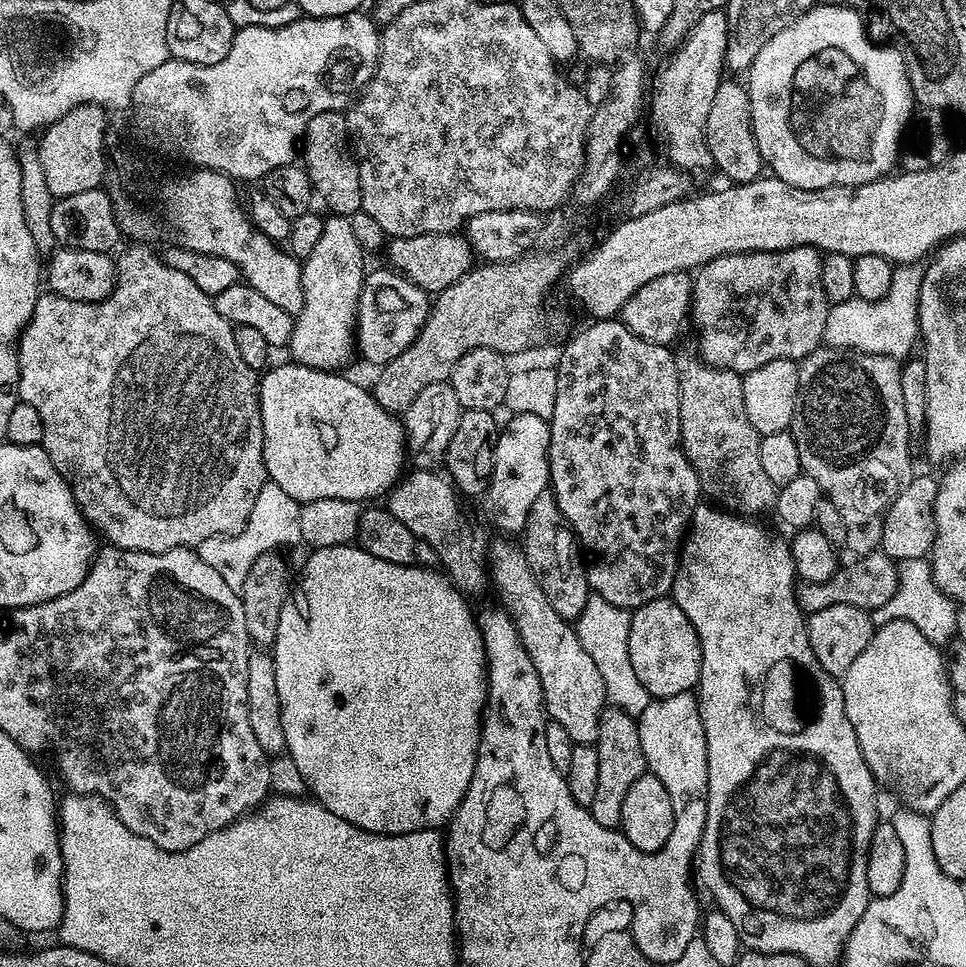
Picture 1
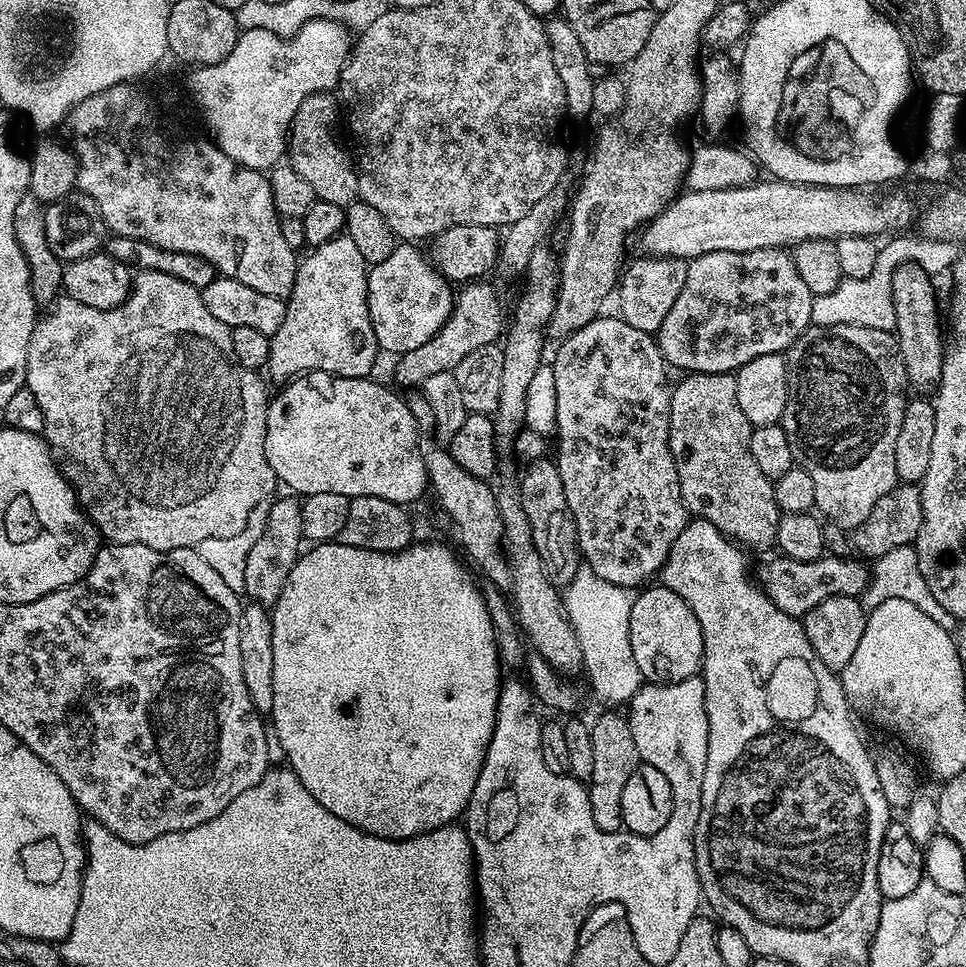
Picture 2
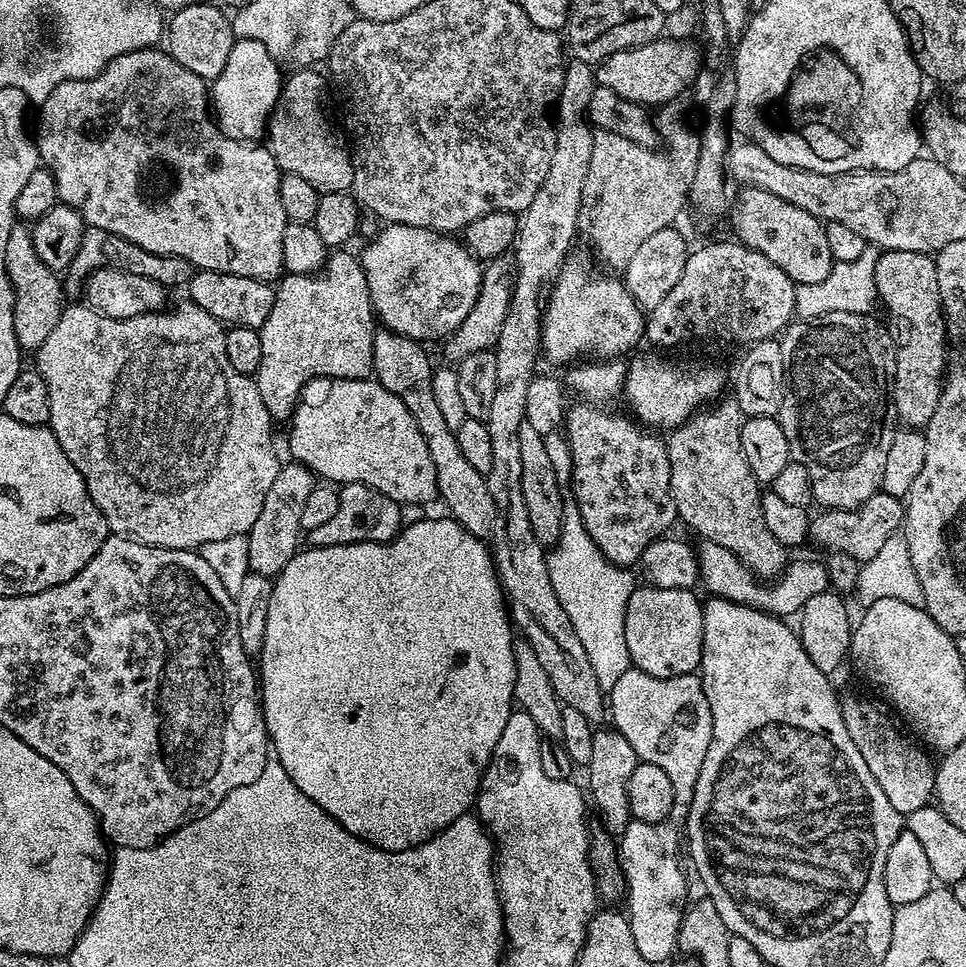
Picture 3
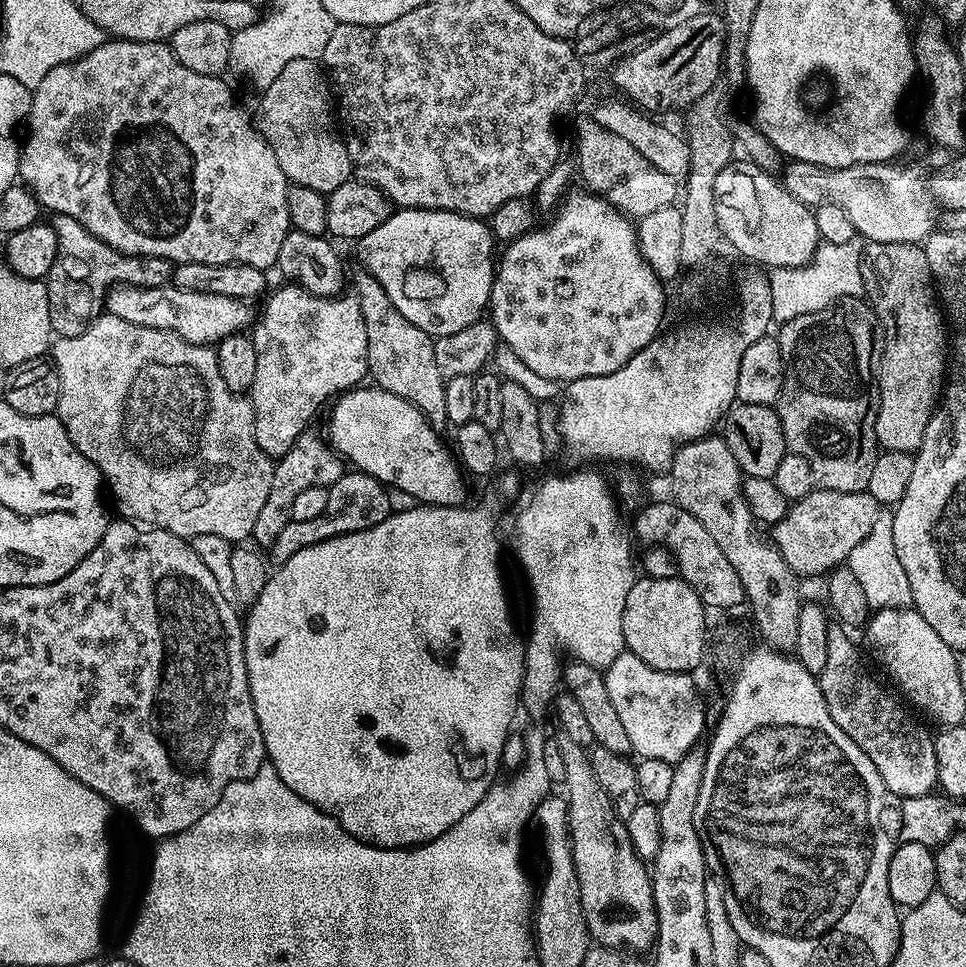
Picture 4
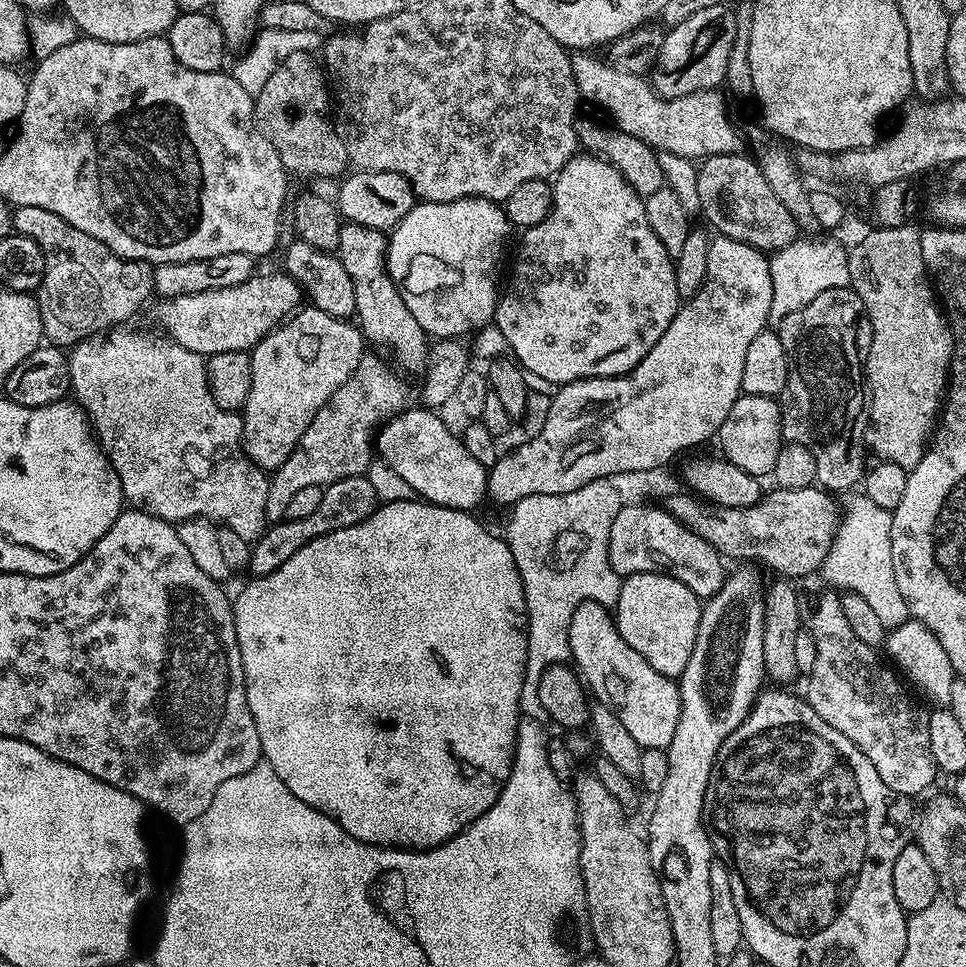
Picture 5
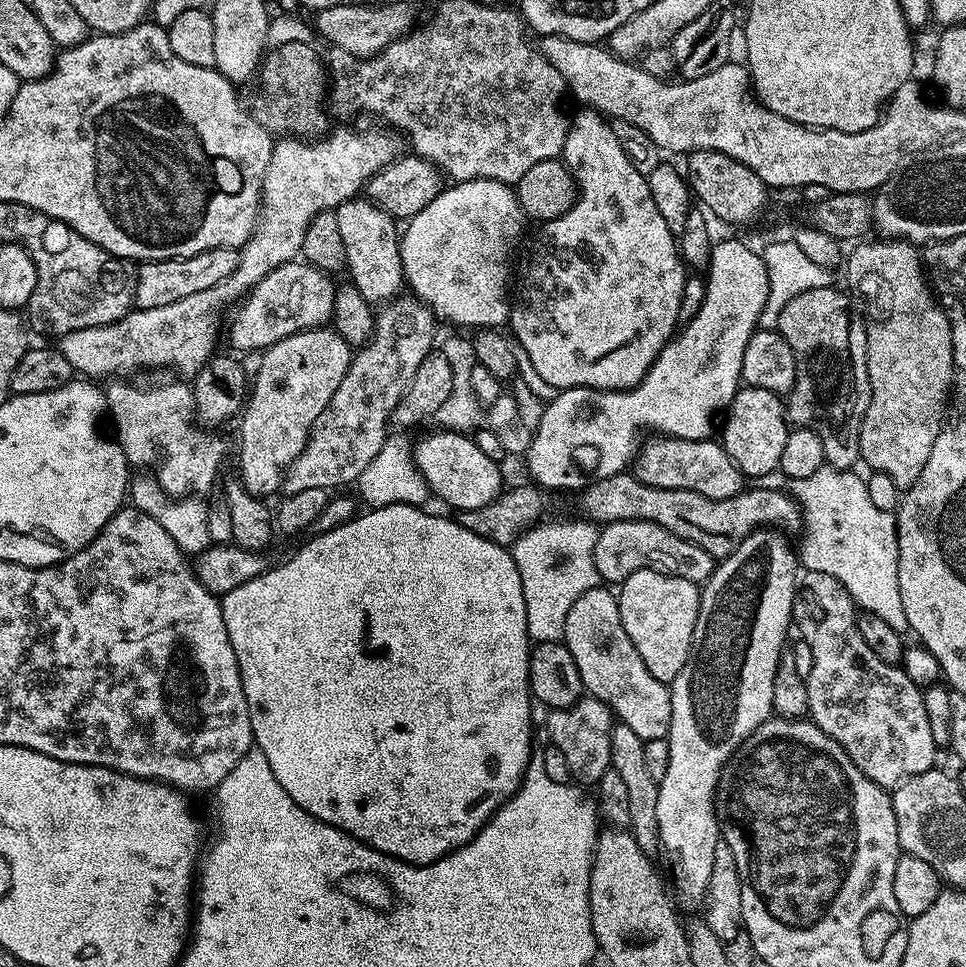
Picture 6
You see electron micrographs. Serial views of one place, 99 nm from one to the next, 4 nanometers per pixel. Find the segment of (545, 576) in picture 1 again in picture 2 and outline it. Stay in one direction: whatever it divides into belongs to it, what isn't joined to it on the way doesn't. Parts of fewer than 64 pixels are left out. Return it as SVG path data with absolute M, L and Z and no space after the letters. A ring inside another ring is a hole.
M555 459L536 460L519 477L518 487L522 498L522 510L526 510L526 519L530 522L530 530L534 538L534 546L544 563L544 573L550 583L558 590L568 587L568 583L574 578L574 574L582 566L580 545L576 538L576 523L574 514L570 514L570 506L566 502L566 490L562 490L562 474L558 474L558 466Z

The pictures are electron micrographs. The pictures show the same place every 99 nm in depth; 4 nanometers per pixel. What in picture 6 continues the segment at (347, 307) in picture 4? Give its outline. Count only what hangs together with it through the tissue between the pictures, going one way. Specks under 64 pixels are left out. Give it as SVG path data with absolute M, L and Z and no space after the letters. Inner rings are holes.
M332 326L307 328L263 349L238 420L240 480L251 496L268 498L271 492L281 491L289 466L302 454L318 414L326 410L334 390L346 378L353 355L353 345L346 343Z

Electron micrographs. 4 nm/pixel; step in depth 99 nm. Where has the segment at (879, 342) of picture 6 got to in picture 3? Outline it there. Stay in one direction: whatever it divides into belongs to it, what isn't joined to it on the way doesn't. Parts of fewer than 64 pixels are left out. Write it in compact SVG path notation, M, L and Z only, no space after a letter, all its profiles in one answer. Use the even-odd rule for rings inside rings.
M881 251L876 260L874 282L879 303L888 311L887 323L896 341L896 369L892 372L890 404L901 425L920 430L934 418L934 410L938 410L946 371L948 334L944 327L944 307L938 294L935 259L927 252Z

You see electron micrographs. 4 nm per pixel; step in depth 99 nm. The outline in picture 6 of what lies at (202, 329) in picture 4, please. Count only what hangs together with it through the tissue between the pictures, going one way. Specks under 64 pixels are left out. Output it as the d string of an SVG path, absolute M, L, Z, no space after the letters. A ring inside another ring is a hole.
M299 259L270 270L270 274L231 309L232 321L226 324L226 340L228 336L237 353L259 353L290 334L327 325L332 319L337 290L332 280L329 273Z

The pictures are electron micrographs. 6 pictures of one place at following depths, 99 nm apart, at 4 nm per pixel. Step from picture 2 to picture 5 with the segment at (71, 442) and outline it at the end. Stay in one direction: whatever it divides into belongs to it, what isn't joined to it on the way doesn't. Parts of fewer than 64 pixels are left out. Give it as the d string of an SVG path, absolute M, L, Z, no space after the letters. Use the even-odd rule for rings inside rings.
M120 326L109 331L107 335L97 334L82 340L71 349L68 356L68 369L72 379L71 395L74 397L75 403L79 404L84 413L88 415L88 423L91 424L92 431L95 432L101 448L108 455L112 469L118 474L118 482L122 482L125 501L133 509L143 510L150 513L151 516L157 516L169 522L176 522L181 519L180 508L204 508L203 519L234 530L240 537L246 538L249 542L259 540L270 524L266 514L266 494L268 493L270 476L265 469L257 466L248 457L248 451L244 448L243 415L240 412L231 412L218 406L218 402L208 385L208 366L205 357L194 354L194 350L186 350L186 346L178 346L173 340L165 338L163 335L160 335L161 337L151 336L148 332L131 332L130 329L131 327L128 326Z

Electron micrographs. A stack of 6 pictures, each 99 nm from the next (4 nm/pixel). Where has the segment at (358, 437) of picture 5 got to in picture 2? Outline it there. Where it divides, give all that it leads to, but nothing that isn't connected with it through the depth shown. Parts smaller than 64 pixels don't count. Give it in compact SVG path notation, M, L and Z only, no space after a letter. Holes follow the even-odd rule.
M284 494L280 501L277 502L276 508L271 509L268 517L266 530L262 530L262 538L254 542L254 547L250 549L250 554L246 554L246 578L244 579L244 592L249 601L271 606L276 603L278 597L282 594L282 586L286 586L286 578L290 578L290 570L294 570L296 559L302 554L302 547L305 543L304 531L302 530L302 510L300 509L301 501L295 495Z

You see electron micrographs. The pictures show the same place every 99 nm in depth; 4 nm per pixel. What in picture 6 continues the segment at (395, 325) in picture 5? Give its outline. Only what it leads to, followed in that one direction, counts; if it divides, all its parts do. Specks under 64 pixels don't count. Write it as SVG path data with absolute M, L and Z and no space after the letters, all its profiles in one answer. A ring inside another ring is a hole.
M353 198L342 202L334 210L338 230L346 245L346 272L350 282L366 298L370 306L383 306L401 295L405 285L404 267L400 261L400 236L397 221L386 210L367 198Z

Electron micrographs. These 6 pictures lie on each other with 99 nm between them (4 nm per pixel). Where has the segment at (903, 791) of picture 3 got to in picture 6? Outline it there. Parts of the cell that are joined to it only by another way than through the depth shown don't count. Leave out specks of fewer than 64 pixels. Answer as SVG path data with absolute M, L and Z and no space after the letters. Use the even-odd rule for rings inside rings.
M805 571L799 577L792 603L792 618L799 639L810 646L814 654L814 670L806 677L808 682L808 716L813 724L818 725L870 778L877 786L885 790L895 790L910 776L928 772L936 763L938 745L934 742L934 734L930 734L930 718L926 718L926 702L921 685L914 683L906 675L903 667L882 662L870 646L858 634L856 617L858 609L850 598L846 586L838 582L838 578L830 578L830 574L818 574Z

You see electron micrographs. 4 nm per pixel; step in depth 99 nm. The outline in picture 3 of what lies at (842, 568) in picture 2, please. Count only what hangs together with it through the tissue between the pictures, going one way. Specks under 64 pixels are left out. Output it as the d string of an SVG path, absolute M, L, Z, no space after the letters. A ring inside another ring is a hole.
M700 540L695 545L695 550L696 561L700 567L699 583L702 588L704 584L709 597L717 596L735 604L757 608L763 612L769 612L771 616L795 617L800 608L806 606L807 600L814 598L814 594L822 594L829 591L830 588L828 571L824 569L824 565L819 559L793 559L784 565L784 571L779 576L768 583L752 573L745 564L738 562L738 558L734 558L734 554L730 554L730 550L726 550L726 546L718 546L718 542Z

